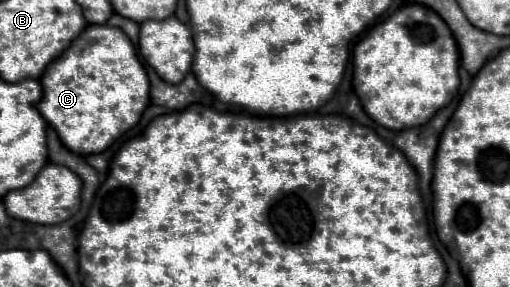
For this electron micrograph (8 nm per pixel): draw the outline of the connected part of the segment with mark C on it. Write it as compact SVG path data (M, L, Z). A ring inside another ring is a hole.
M88 25L82 35L54 63L48 65L40 83L44 89L44 97L38 105L42 117L58 131L60 141L78 155L106 151L122 133L140 121L140 115L150 103L148 75L136 55L134 45L120 27L110 25Z

